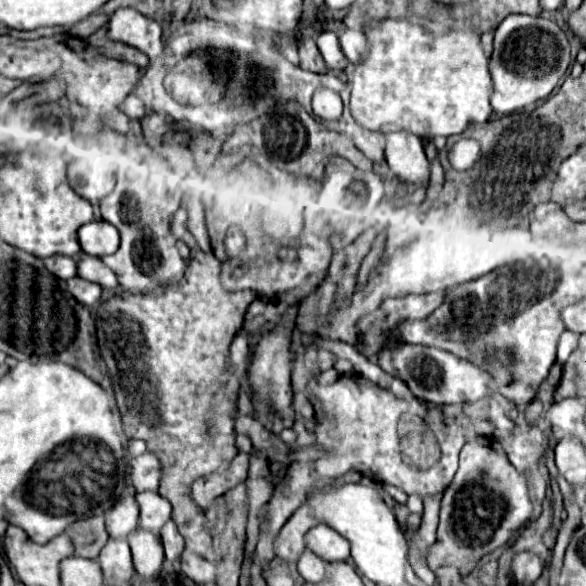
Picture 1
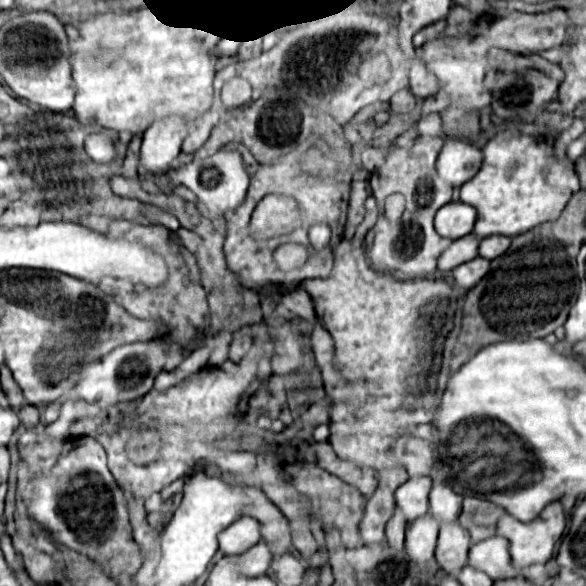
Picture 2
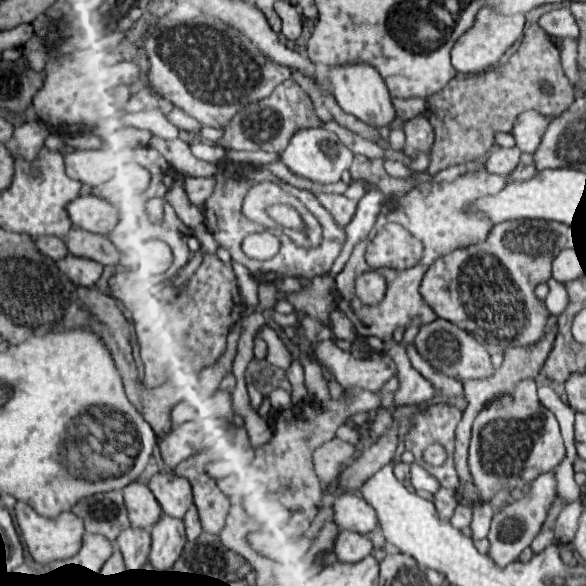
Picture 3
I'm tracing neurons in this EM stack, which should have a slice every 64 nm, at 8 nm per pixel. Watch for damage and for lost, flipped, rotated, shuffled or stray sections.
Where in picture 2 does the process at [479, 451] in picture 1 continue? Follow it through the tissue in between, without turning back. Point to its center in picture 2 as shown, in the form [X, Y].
[80, 505]

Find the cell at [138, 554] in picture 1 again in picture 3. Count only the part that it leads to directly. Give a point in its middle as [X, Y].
[167, 537]

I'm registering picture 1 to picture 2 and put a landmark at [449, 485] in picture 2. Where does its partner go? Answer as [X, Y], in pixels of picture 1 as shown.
[117, 503]

